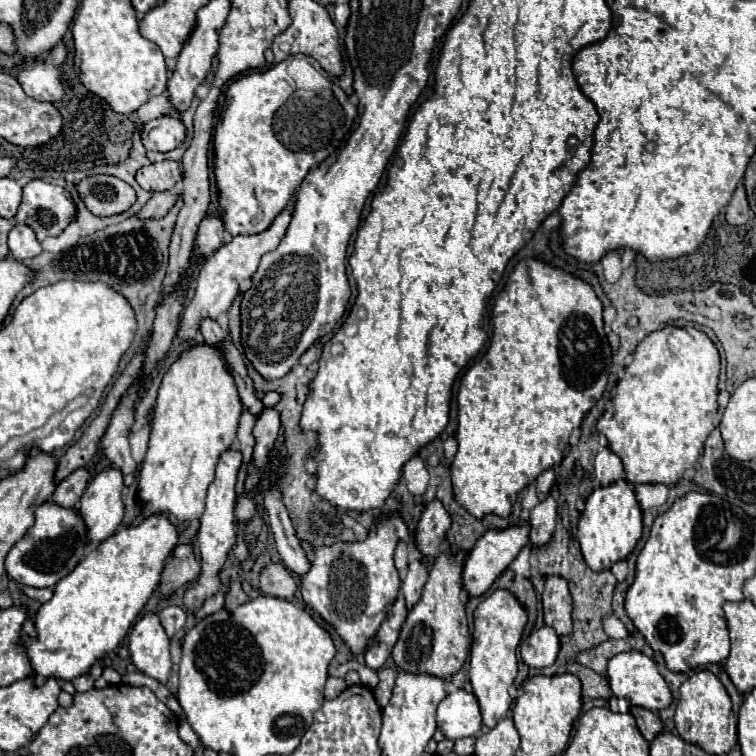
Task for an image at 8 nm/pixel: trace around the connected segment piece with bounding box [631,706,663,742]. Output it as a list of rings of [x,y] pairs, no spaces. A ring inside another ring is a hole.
[[[633,706],[633,708],[631,708],[631,714],[635,716],[637,728],[639,728],[639,732],[643,734],[643,738],[645,738],[647,742],[651,742],[651,740],[663,730],[663,724],[661,724],[659,716],[655,716],[653,712],[649,712],[649,710],[645,710],[645,708]]]

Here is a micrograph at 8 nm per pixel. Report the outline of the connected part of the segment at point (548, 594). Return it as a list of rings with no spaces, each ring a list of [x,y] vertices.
[[[549,576],[545,580],[545,590],[543,590],[545,626],[551,626],[559,638],[571,634],[573,630],[571,610],[573,610],[573,602],[567,582],[559,576]]]

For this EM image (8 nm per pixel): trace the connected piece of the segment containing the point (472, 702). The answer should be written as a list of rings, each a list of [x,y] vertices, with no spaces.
[[[457,690],[437,706],[437,728],[449,740],[475,736],[481,730],[481,710],[477,698],[465,690]]]

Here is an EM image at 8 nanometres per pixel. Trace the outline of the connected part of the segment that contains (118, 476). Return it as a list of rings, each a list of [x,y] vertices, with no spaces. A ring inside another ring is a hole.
[[[117,468],[99,472],[79,500],[79,512],[87,524],[87,538],[93,544],[111,536],[123,520],[123,474]]]

